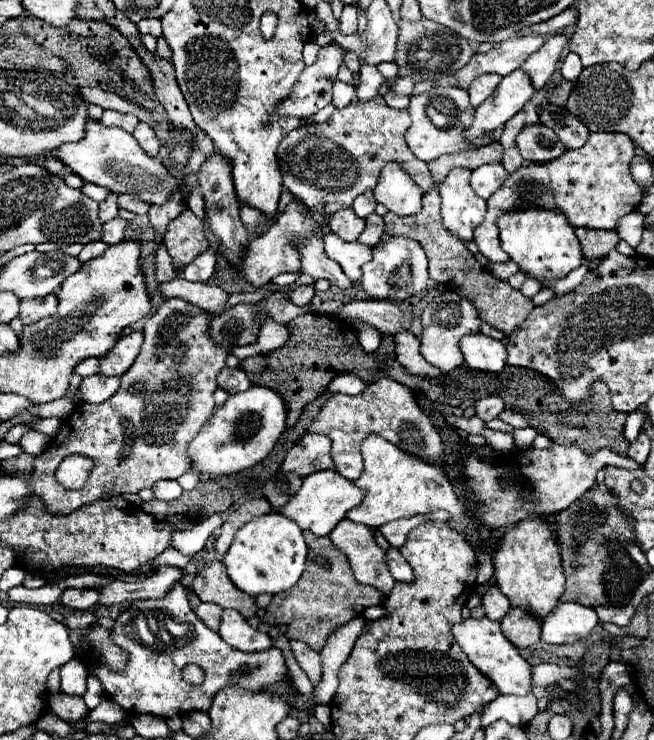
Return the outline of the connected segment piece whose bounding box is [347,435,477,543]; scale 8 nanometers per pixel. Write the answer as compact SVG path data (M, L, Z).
M369 435L361 445L361 453L365 459L365 467L363 467L361 477L355 481L355 485L365 491L365 499L359 507L355 507L347 513L349 521L363 523L363 525L375 529L375 527L381 527L383 523L389 523L395 519L403 519L403 517L411 517L411 515L427 515L431 511L445 509L451 513L451 517L455 517L455 519L459 517L459 523L463 523L461 535L469 543L477 541L473 535L475 527L473 527L471 519L463 513L463 507L459 507L455 491L453 491L449 479L443 475L443 471L439 471L439 467L431 467L429 463L403 453L399 447L391 445L389 441L381 439L379 435Z

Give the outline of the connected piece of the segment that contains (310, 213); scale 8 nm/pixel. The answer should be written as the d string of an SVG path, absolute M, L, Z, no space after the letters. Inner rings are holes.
M291 201L283 211L277 213L277 219L275 219L273 227L267 231L267 235L259 235L249 243L249 249L239 267L239 273L245 275L257 287L269 283L273 275L299 273L301 271L301 255L297 251L299 239L303 239L303 235L307 231L319 231L319 237L323 237L327 233L329 217L331 215L321 209L307 209L307 205L303 205L299 201Z

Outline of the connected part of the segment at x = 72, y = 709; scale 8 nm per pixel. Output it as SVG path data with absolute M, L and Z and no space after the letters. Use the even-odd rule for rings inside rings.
M51 695L49 697L49 705L53 709L55 715L59 715L65 721L77 721L81 717L87 715L87 705L83 703L81 697L73 697L73 695Z

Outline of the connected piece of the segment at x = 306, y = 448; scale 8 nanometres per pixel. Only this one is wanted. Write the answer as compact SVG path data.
M315 433L303 435L289 449L281 469L297 473L299 477L307 477L315 471L325 471L325 469L335 471L331 459L331 439L327 439L327 435L315 435Z

